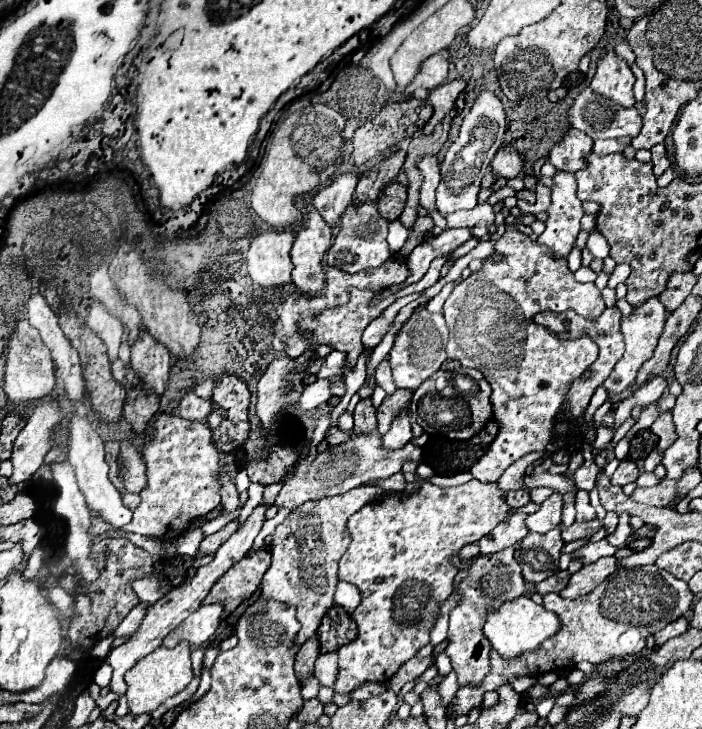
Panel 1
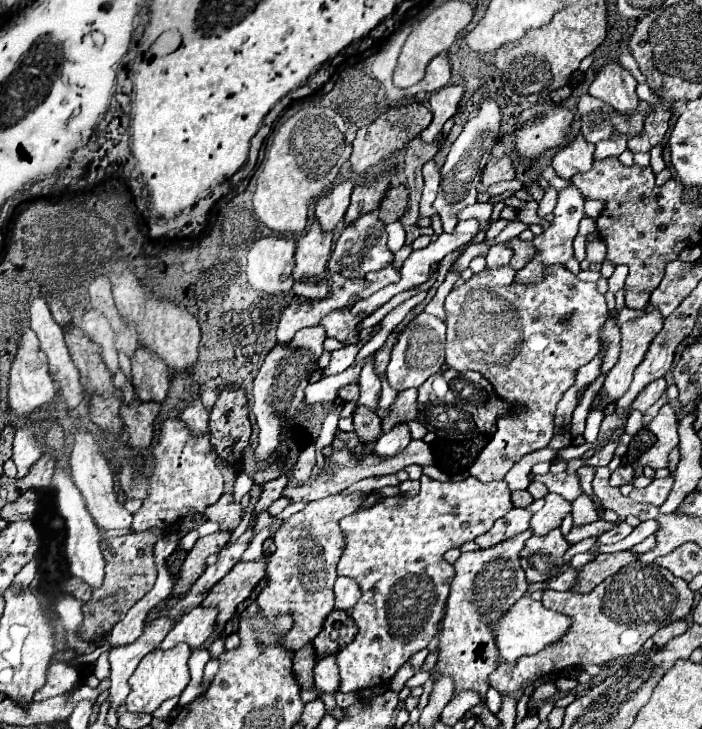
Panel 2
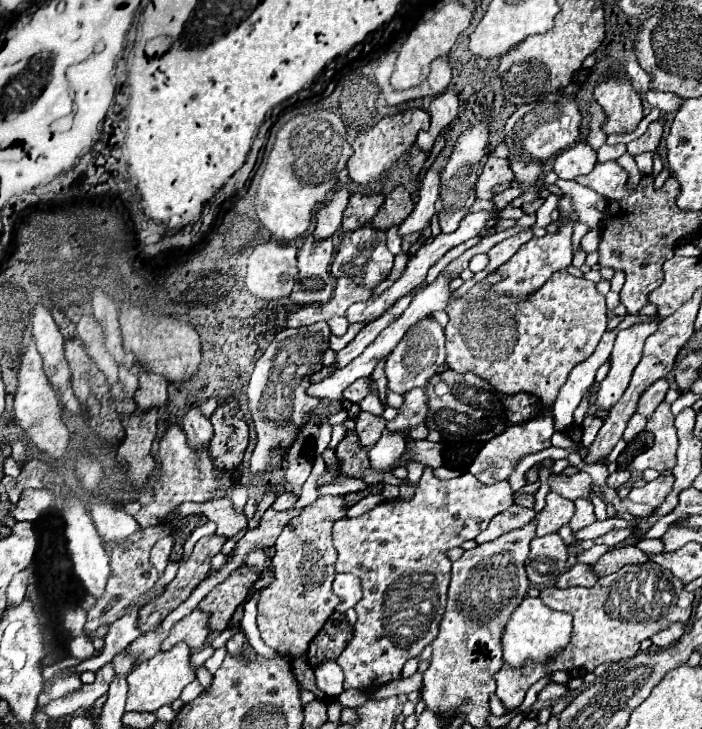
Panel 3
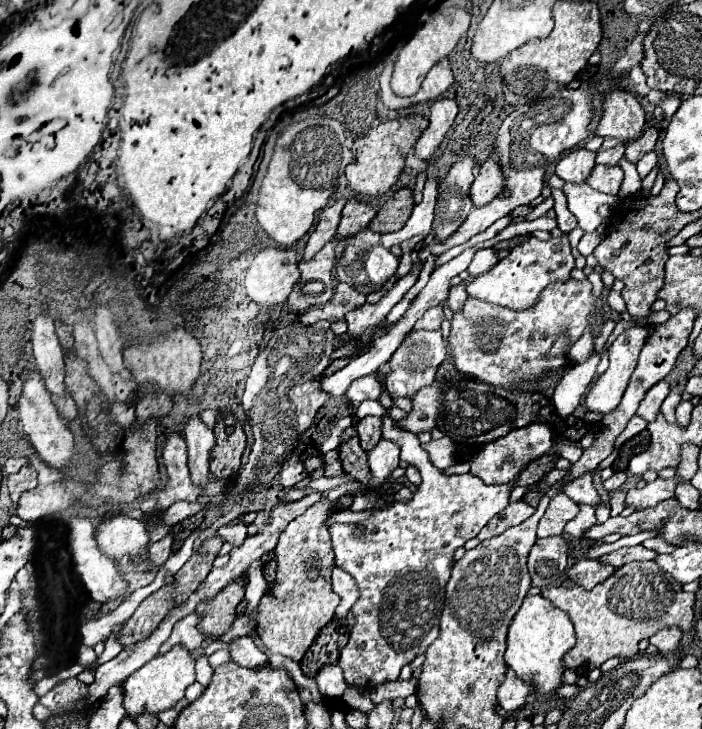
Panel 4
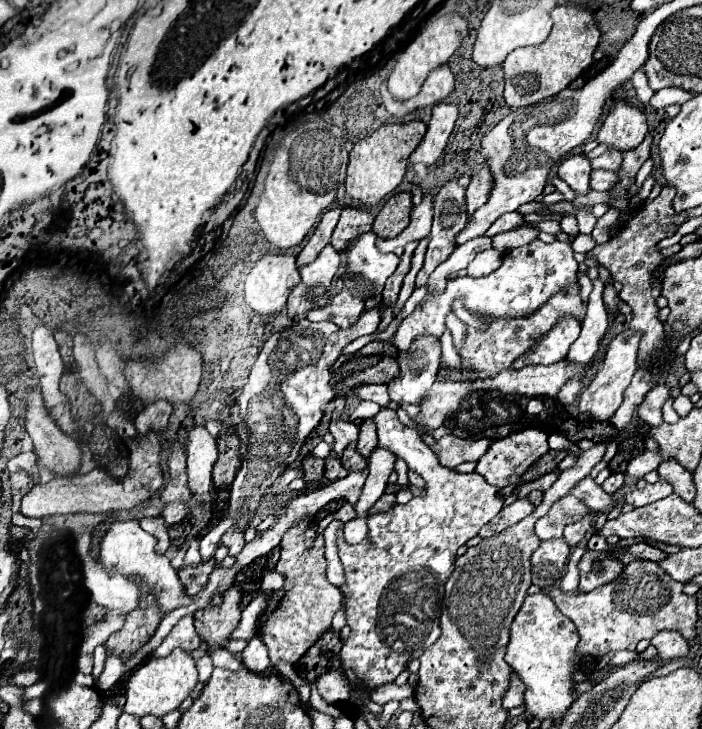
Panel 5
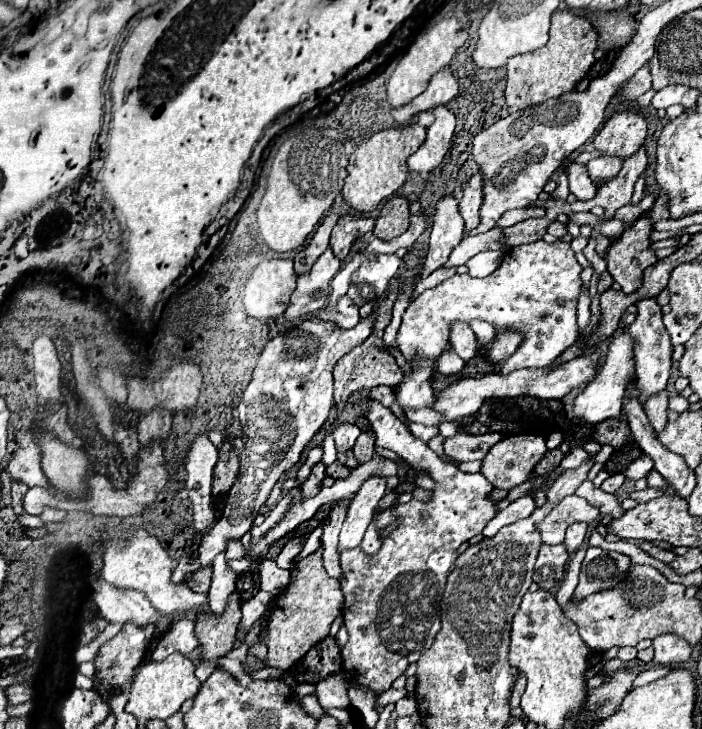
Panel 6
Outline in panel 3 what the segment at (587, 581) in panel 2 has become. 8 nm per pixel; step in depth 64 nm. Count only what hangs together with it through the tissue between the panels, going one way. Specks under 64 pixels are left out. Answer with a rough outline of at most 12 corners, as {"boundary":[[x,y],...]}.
{"boundary":[[636,546],[606,552],[594,570],[598,576],[620,570],[650,556]]}

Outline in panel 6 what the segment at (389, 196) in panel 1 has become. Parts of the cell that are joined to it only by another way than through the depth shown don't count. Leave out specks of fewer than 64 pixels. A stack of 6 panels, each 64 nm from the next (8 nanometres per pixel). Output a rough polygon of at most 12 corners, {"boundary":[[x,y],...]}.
{"boundary":[[394,196],[380,210],[374,236],[392,240],[408,230],[408,200]]}

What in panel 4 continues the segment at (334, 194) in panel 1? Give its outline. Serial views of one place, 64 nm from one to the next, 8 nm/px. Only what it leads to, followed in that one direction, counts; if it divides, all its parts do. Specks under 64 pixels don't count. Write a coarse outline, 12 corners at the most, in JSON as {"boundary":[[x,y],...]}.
{"boundary":[[346,200],[320,212],[302,260],[310,260],[336,234]]}

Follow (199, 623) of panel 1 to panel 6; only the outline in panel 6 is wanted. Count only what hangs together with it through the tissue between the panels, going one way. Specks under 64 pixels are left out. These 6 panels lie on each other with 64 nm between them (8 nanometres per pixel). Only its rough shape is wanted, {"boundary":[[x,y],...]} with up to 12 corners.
{"boundary":[[180,618],[156,642],[150,660],[180,652],[198,646],[194,622]]}

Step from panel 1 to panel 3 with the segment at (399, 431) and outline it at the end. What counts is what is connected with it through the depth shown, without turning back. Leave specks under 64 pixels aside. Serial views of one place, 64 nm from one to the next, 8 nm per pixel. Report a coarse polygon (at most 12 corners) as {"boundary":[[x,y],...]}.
{"boundary":[[386,432],[368,452],[372,470],[390,472],[406,450],[404,434]]}

